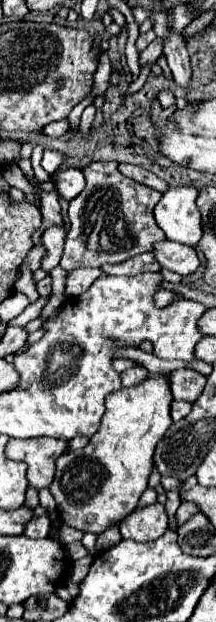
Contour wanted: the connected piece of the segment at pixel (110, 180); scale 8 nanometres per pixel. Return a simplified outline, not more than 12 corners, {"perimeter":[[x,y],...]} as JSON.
{"perimeter":[[92,162],[60,266],[118,264],[164,232],[158,190]]}

